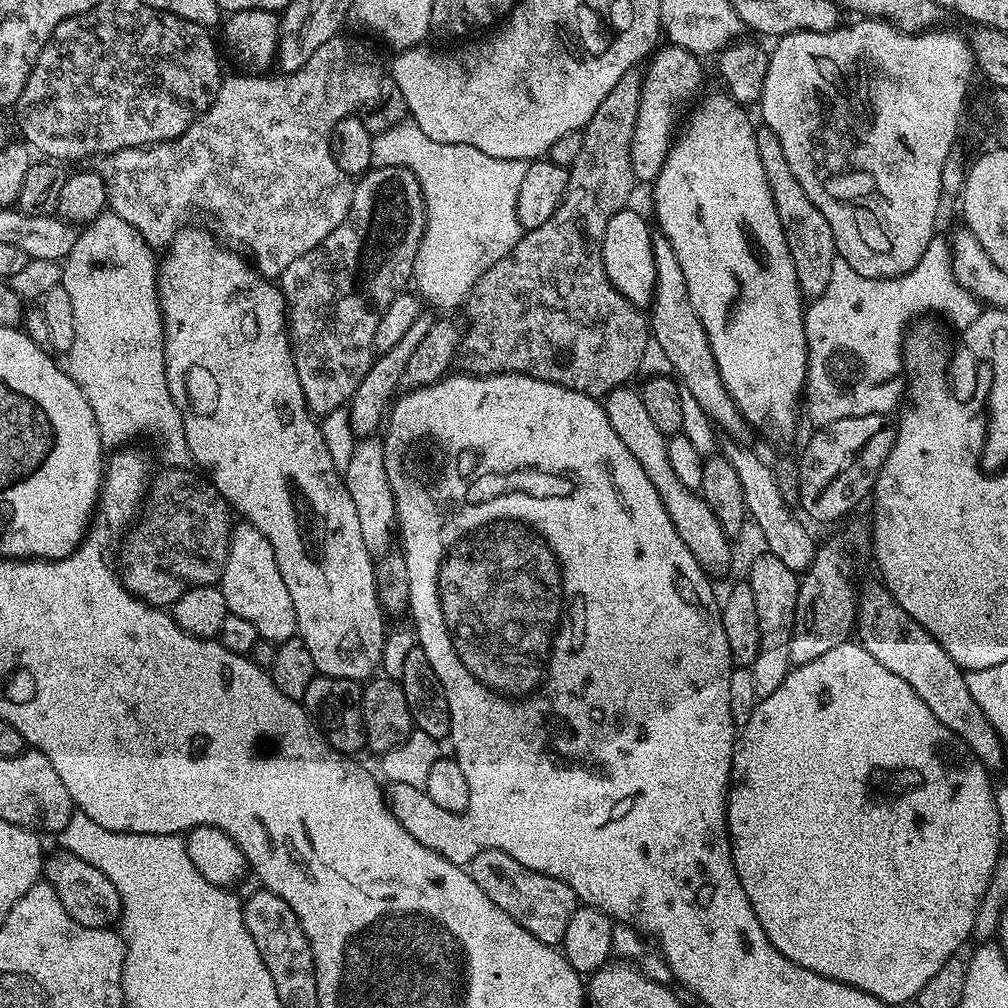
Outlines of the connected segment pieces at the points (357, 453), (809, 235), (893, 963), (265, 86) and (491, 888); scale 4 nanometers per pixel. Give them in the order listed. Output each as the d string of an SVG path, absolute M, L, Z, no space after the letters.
M364 438L352 448L348 465L343 465L344 485L358 510L358 523L362 530L362 542L373 557L379 558L389 551L388 542L394 538L396 516L396 496L388 485L388 475L384 465L384 445L379 439Z
M760 126L756 128L756 137L758 155L762 157L762 167L766 169L766 182L770 182L770 194L774 198L774 206L778 210L778 218L790 246L790 258L794 258L800 294L809 301L816 300L822 290L830 286L830 274L838 268L834 230L830 230L830 222L826 222L822 210L818 210L818 206L814 206L814 202L806 198L806 190L802 190L798 178L794 178L790 162L786 162L786 153L782 150L782 142L778 142L778 134Z
M849 642L826 650L822 658L793 667L786 674L782 686L774 694L763 697L750 714L748 721L739 729L736 745L732 747L732 778L728 785L728 837L732 843L732 861L766 930L766 938L790 962L814 970L831 980L848 984L878 998L885 1006L907 1005L930 982L941 966L957 955L964 943L969 943L974 914L986 894L990 874L994 874L996 859L1002 854L1000 815L996 805L996 792L992 788L989 769L938 718L934 718L930 706L914 694L914 690L898 674L886 670L859 642Z
M341 34L330 38L330 42L318 46L318 50L314 50L314 54L310 54L310 62L306 62L306 66L287 74L275 74L276 76L266 74L225 75L220 81L220 89L212 105L201 116L198 116L195 122L178 138L167 140L161 144L153 144L146 148L123 148L117 152L101 155L95 161L94 171L100 175L102 182L106 184L110 211L118 214L118 218L122 218L122 222L130 222L130 226L134 226L134 230L138 230L138 234L154 250L167 249L168 245L172 243L172 239L191 221L188 219L195 212L205 212L206 215L212 216L217 230L220 231L221 237L219 236L219 239L227 247L247 254L261 276L278 278L290 266L290 262L298 262L298 258L302 258L302 254L314 250L314 246L322 243L340 225L342 218L346 218L346 214L350 210L354 180L342 170L338 170L338 162L334 162L332 131L334 126L338 126L338 122L342 122L342 118L353 115L365 104L375 100L380 92L381 84L386 79L386 68L385 65L384 68L380 65L379 58L366 45L355 44L354 41L347 40L346 36Z
M481 848L466 865L466 870L482 889L482 894L486 894L498 910L506 910L518 926L530 930L530 934L542 942L553 946L563 945L566 925L570 923L570 918L574 918L574 910L578 907L574 890L570 890L566 882L530 870L530 866L522 866L522 862L514 862L510 854L502 854L502 850L493 848Z

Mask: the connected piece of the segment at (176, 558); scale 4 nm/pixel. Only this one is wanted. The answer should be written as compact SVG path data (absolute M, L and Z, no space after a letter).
M164 466L161 469L161 472L159 469L153 475L148 485L142 511L135 523L127 529L123 537L124 545L123 540L119 545L118 571L124 588L133 592L138 599L157 606L170 606L194 586L219 585L228 557L228 537L232 535L234 516L211 480L188 468Z

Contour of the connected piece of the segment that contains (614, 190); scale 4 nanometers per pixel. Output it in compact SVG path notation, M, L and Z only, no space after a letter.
M639 67L626 70L626 74L622 74L622 78L618 78L614 90L610 90L610 94L606 94L606 98L602 98L602 106L598 106L598 110L594 110L594 118L590 118L590 122L582 130L584 133L582 151L578 153L577 160L568 169L566 194L562 198L558 210L554 210L554 214L550 214L550 218L546 218L546 222L542 222L542 226L527 229L514 246L514 250L510 250L510 254L506 254L506 258L494 262L494 266L490 266L490 270L486 270L486 274L482 274L482 278L478 278L478 282L470 290L468 299L462 308L462 312L468 315L468 328L466 324L460 338L458 353L458 364L464 367L461 369L465 373L474 376L495 376L502 372L520 372L523 376L533 376L539 380L554 382L558 386L566 386L570 390L578 390L587 396L603 398L608 395L610 390L625 387L631 381L628 379L640 372L642 354L646 350L646 342L650 339L650 320L641 309L635 308L610 282L602 258L602 246L604 245L606 225L609 224L610 218L614 218L614 214L618 214L623 208L629 207L631 200L628 199L632 196L632 187L637 187L638 184L636 175L632 173L630 153L633 152L634 122L638 122L638 102L642 98L643 81L644 74Z

